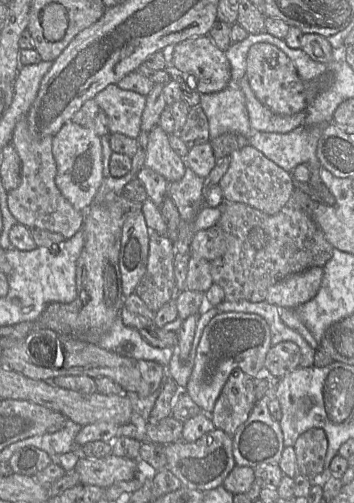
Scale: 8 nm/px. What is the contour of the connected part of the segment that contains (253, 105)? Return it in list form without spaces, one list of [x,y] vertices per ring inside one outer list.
[[[246,77],[234,84],[239,86],[245,96],[250,126],[254,131],[288,133],[304,125],[306,117],[304,111],[293,115],[279,115],[271,112],[256,98]]]

